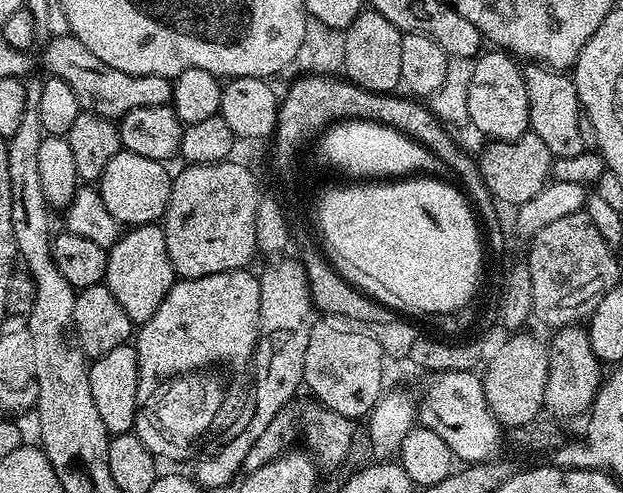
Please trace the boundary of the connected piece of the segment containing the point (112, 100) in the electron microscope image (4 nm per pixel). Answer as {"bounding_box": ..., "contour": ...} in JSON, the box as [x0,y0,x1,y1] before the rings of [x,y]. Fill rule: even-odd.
{"bounding_box":[42,33,171,121],"contour":[[[69,33],[57,35],[55,34],[45,44],[47,47],[42,55],[42,63],[50,70],[47,72],[53,78],[67,82],[72,88],[81,110],[118,121],[132,109],[165,107],[171,102],[171,80],[159,75],[120,73],[120,69],[112,69],[112,65],[104,65],[104,61],[100,61],[100,57],[96,57],[96,53],[92,53],[92,49],[85,47],[75,35]]]}

